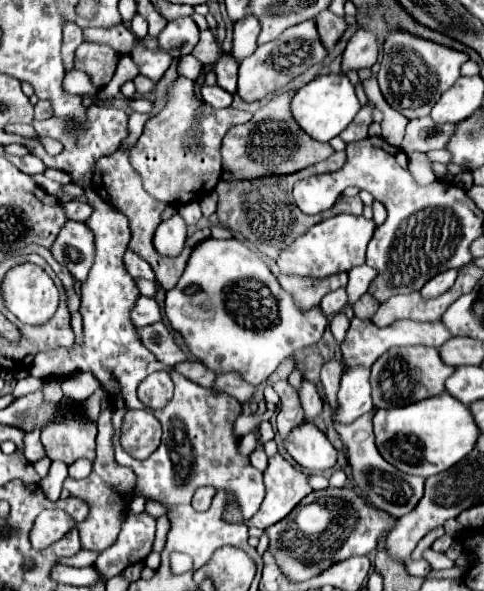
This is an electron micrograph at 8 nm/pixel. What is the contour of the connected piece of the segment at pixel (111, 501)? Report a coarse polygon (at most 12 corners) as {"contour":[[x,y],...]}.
{"contour":[[113,409],[97,419],[97,459],[65,489],[89,505],[77,525],[81,547],[115,543],[135,473],[115,461]]}

